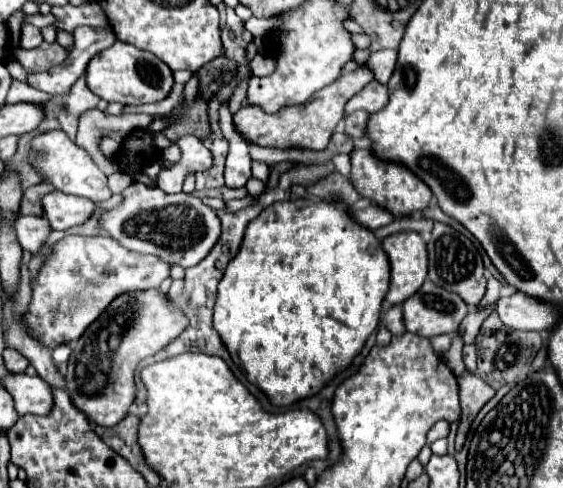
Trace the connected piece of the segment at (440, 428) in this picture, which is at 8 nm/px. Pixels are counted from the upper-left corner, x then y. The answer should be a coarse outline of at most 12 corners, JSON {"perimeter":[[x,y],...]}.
{"perimeter":[[439,420],[427,434],[427,444],[449,434],[449,422]]}

